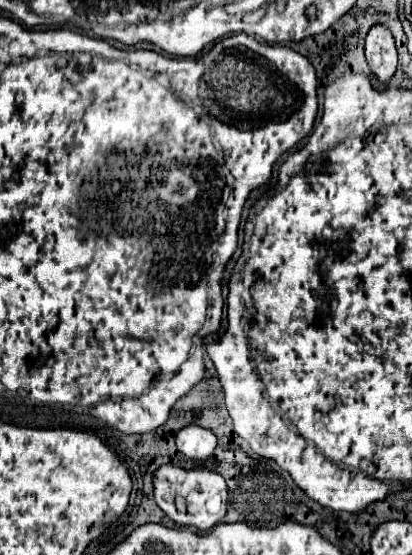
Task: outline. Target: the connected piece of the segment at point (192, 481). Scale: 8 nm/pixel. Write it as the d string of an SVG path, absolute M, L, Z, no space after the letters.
M164 465L154 473L154 499L158 507L180 527L210 531L226 515L228 487L220 473L208 469L182 469Z

